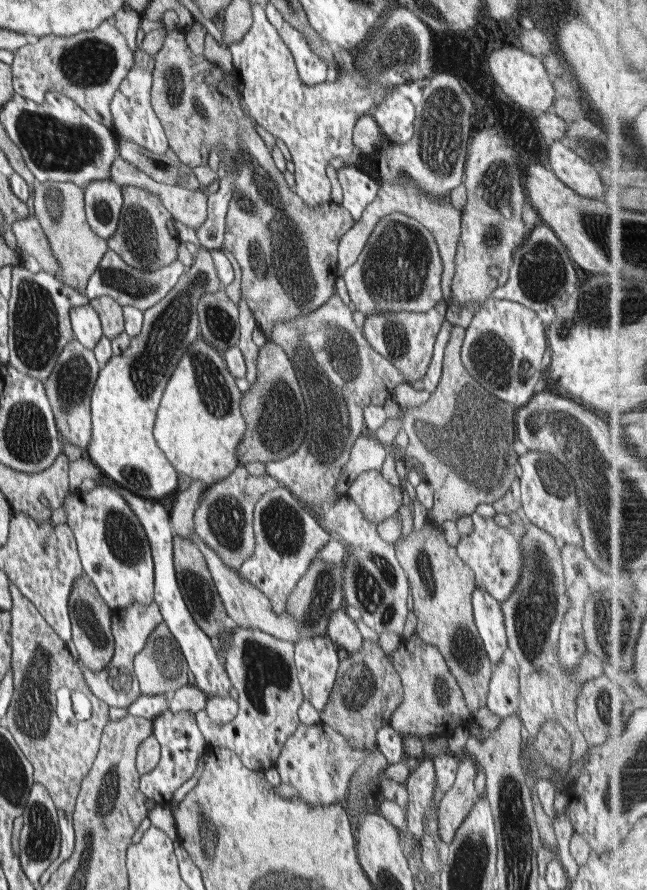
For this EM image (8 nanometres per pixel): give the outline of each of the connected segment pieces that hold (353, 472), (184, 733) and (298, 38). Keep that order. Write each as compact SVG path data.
M366 432L353 442L350 459L342 467L340 477L338 477L339 483L335 491L339 495L346 494L351 482L356 480L359 473L368 470L380 471L389 453L381 442L378 442L376 438L369 436Z
M165 710L160 716L153 719L154 736L161 746L160 761L155 769L143 774L140 777L139 787L145 794L149 802L160 804L163 807L171 805L172 794L192 778L196 770L196 764L205 750L204 736L200 733L194 712L183 710L182 712L172 712Z
M267 2L265 13L268 20L277 28L278 34L292 51L295 65L297 66L302 82L308 86L323 84L328 76L329 64L325 63L308 44L307 38L296 30L284 17L276 10L276 7Z

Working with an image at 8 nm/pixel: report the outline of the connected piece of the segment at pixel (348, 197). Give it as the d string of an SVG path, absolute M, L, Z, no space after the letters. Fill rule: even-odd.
M359 166L337 167L337 175L343 190L340 205L358 221L366 207L377 197L380 182Z

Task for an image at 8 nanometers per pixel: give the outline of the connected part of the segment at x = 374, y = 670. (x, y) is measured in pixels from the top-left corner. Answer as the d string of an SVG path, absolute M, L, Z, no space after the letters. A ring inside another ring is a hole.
M363 640L358 652L340 661L328 710L320 712L320 721L339 732L349 743L357 743L361 749L364 745L376 746L376 732L390 724L390 717L402 704L403 696L400 675L388 660L387 654L379 643Z

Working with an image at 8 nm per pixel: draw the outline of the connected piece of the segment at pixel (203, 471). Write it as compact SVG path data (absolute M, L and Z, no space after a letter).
M202 337L188 346L188 352L182 356L168 379L153 430L158 446L165 452L176 472L186 474L192 480L201 480L206 488L230 477L241 466L239 460L236 460L236 454L247 430L247 422L240 406L243 393L236 386L235 377L228 372L221 354Z

